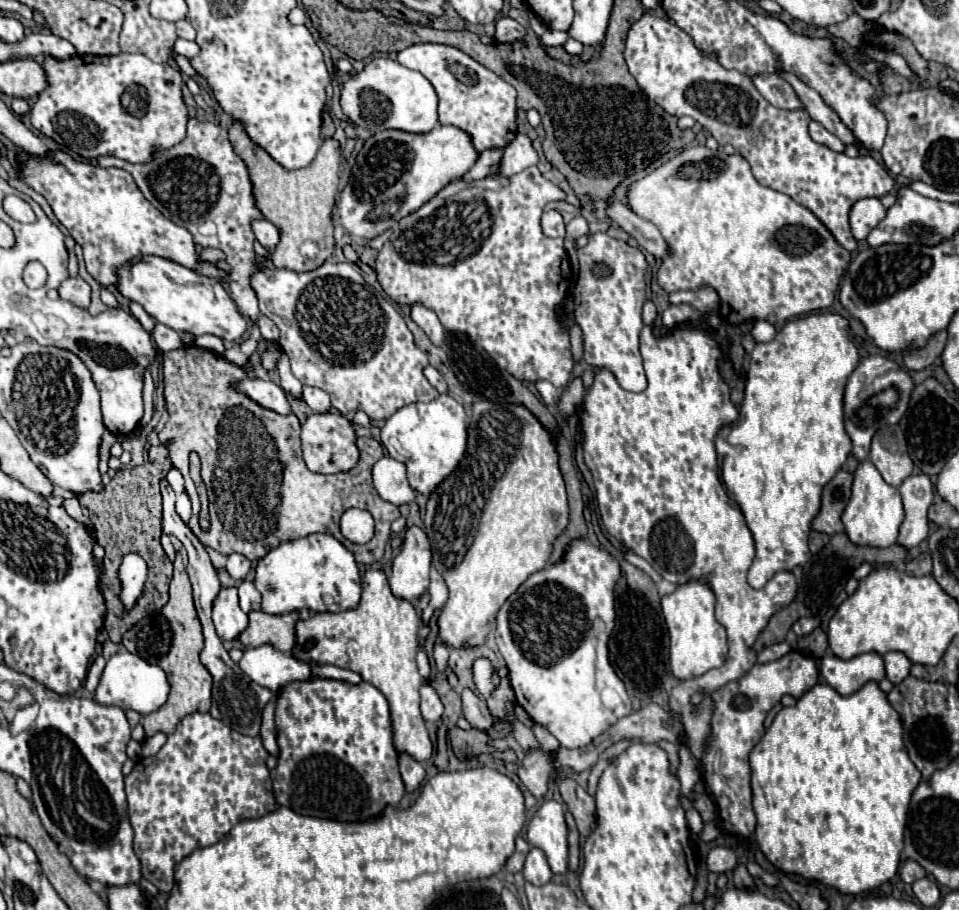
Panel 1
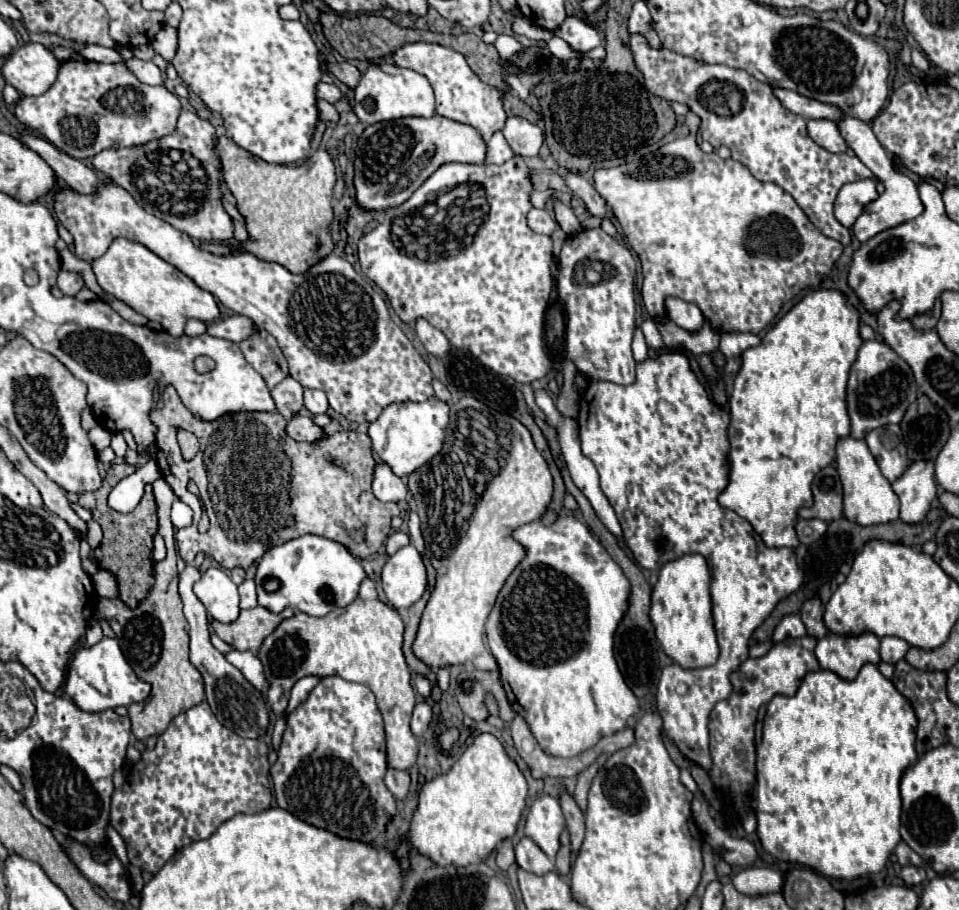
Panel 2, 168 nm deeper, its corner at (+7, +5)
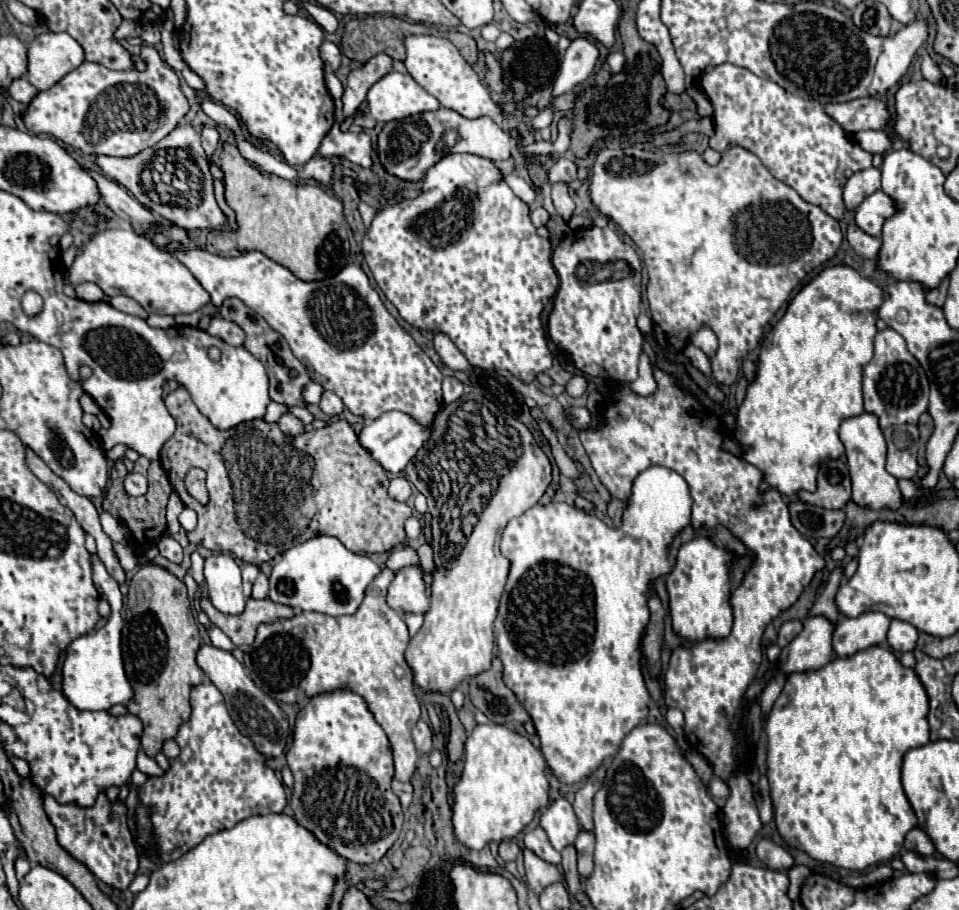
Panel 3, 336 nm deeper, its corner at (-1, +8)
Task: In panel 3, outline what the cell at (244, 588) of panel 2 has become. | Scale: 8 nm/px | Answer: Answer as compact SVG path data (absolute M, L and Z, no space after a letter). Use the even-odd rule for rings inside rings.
M259 573L259 577L253 583L253 599L265 599L267 597L267 577L263 573Z

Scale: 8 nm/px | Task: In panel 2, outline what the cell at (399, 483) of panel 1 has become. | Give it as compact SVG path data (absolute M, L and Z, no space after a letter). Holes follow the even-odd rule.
M379 464L375 468L375 478L373 478L373 494L381 502L401 502L407 496L407 486L399 476L391 472L387 464Z

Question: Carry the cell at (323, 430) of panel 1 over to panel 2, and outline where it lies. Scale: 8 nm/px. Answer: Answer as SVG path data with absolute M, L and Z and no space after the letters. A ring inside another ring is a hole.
M295 414L295 418L291 418L287 422L285 432L293 440L299 440L299 442L315 442L315 438L323 438L325 436L323 430L309 416L301 416L301 414Z

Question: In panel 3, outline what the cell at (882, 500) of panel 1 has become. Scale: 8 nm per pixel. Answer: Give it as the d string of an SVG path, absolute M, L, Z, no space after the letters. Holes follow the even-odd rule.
M863 413L859 417L845 419L841 423L839 439L845 445L847 467L849 467L849 475L853 481L853 501L859 507L871 507L871 509L891 507L895 511L895 507L899 507L899 503L903 503L903 495L897 487L897 479L885 471L887 447L885 447L885 439L879 429L877 417L871 413Z

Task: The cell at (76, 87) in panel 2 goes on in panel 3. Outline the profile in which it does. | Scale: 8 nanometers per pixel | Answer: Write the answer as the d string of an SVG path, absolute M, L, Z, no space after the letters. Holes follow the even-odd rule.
M145 47L143 57L147 61L145 71L113 71L97 63L81 63L51 89L35 95L35 99L23 111L25 127L37 135L45 133L55 139L61 139L65 145L71 145L73 149L79 149L89 155L131 157L155 145L159 139L169 135L177 127L177 123L187 115L189 101L181 91L179 77L169 65L161 61L159 53L153 47Z

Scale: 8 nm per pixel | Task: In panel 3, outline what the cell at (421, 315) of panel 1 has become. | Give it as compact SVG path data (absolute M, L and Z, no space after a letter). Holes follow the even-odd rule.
M435 333L433 337L433 347L437 351L437 355L443 359L443 363L455 371L465 371L469 369L469 361L465 359L465 355L457 349L457 345L445 335L445 333Z

